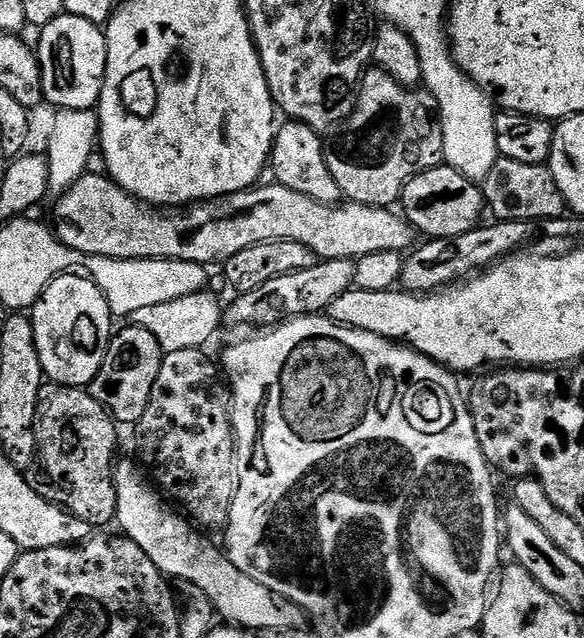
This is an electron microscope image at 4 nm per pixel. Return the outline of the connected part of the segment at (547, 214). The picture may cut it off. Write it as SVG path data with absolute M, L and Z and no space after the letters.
M496 158L490 175L482 182L484 204L497 221L534 221L543 223L563 218L566 213L564 196L554 183L554 175L547 164L518 163L518 159Z

